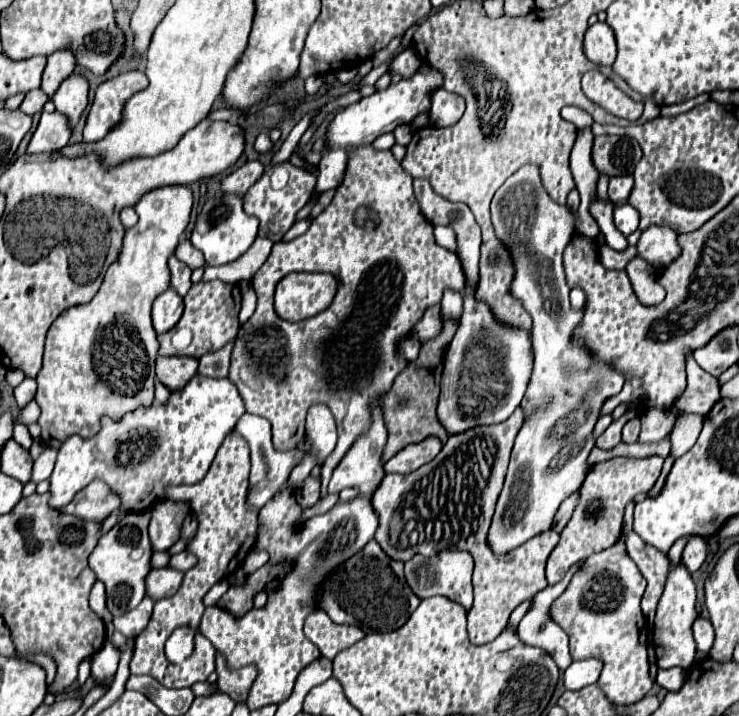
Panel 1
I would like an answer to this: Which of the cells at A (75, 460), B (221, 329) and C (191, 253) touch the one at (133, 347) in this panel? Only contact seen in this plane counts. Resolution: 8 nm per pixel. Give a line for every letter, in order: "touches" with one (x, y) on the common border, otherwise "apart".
A: touches (107, 418)
B: touches (159, 344)
C: touches (177, 244)

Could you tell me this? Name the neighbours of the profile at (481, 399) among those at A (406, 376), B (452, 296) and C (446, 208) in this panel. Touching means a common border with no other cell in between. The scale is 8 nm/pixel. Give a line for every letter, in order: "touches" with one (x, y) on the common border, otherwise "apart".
A: touches (440, 382)
B: touches (462, 306)
C: touches (470, 280)

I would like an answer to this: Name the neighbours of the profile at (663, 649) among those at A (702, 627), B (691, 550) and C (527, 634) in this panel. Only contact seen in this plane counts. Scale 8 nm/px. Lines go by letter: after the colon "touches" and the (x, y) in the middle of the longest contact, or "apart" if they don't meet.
A: touches (692, 634)
B: touches (685, 567)
C: apart

